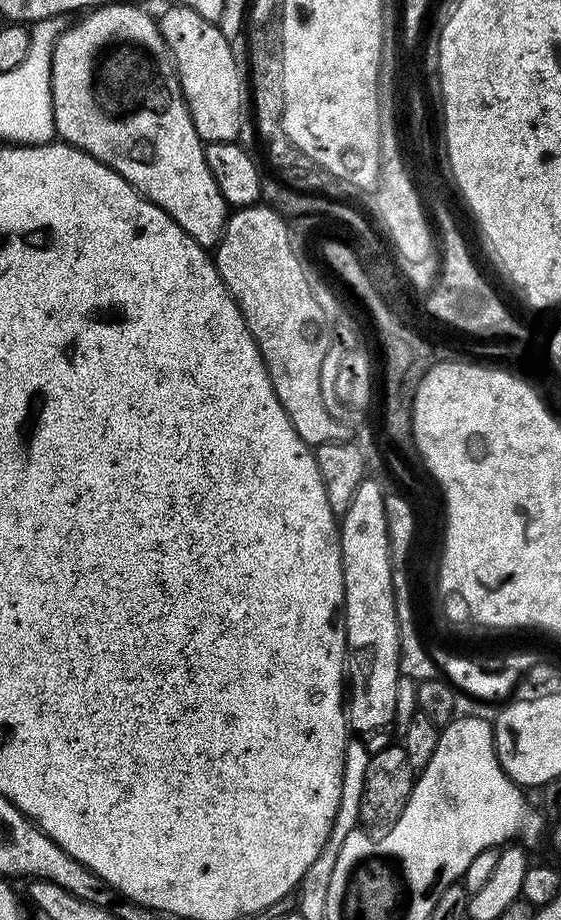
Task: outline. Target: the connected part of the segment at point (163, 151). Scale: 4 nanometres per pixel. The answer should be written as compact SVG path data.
M105 2L100 8L85 11L79 17L77 24L72 24L63 29L60 37L52 45L52 109L54 110L54 124L56 136L63 143L81 148L95 160L101 160L108 168L112 168L121 178L128 181L132 187L137 188L151 204L159 206L183 232L190 234L194 242L198 242L206 250L215 249L224 235L226 221L230 216L229 205L224 203L222 194L218 190L218 182L214 182L214 174L210 174L210 166L206 162L204 153L205 141L201 140L198 130L194 130L194 122L190 118L188 104L184 100L184 91L180 89L180 79L176 73L176 63L172 60L170 50L160 33L157 17L148 11L147 7L136 4L112 4Z

